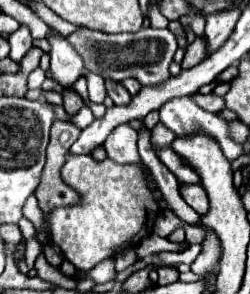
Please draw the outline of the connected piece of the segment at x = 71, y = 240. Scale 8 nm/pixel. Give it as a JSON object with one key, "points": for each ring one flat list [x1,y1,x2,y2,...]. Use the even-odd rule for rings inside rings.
{"points":[[68,156,60,176,80,194,80,202,44,214,38,210,36,198,30,196,24,204,24,216,36,228,42,228,44,220,48,220,50,240,62,248,64,258,72,262,78,272,86,274,98,262,114,258,128,246,136,246,142,238,152,234,154,220,160,214,158,200,162,194,148,188,140,166,120,166,110,158,96,162,92,156]]}

